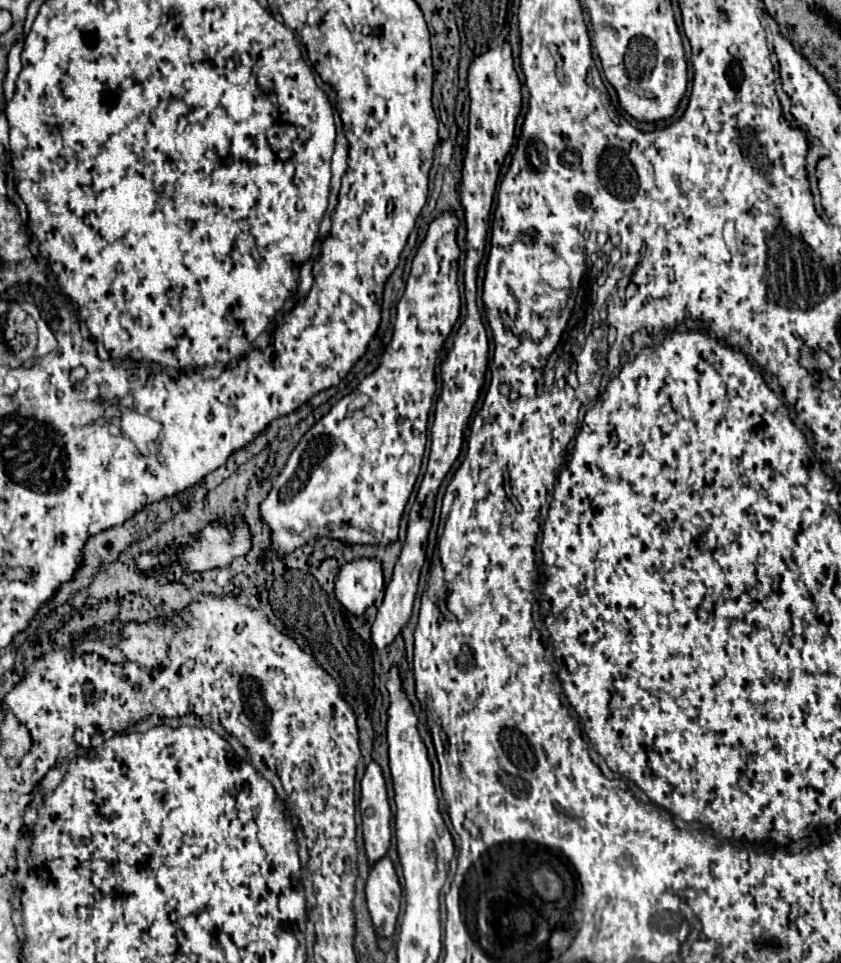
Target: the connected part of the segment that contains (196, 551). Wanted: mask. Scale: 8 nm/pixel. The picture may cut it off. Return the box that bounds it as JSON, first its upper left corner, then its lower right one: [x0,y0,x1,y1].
[178,524,250,572]

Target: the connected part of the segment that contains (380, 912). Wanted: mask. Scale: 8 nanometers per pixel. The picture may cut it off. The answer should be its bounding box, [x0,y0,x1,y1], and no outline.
[366,858,400,938]

